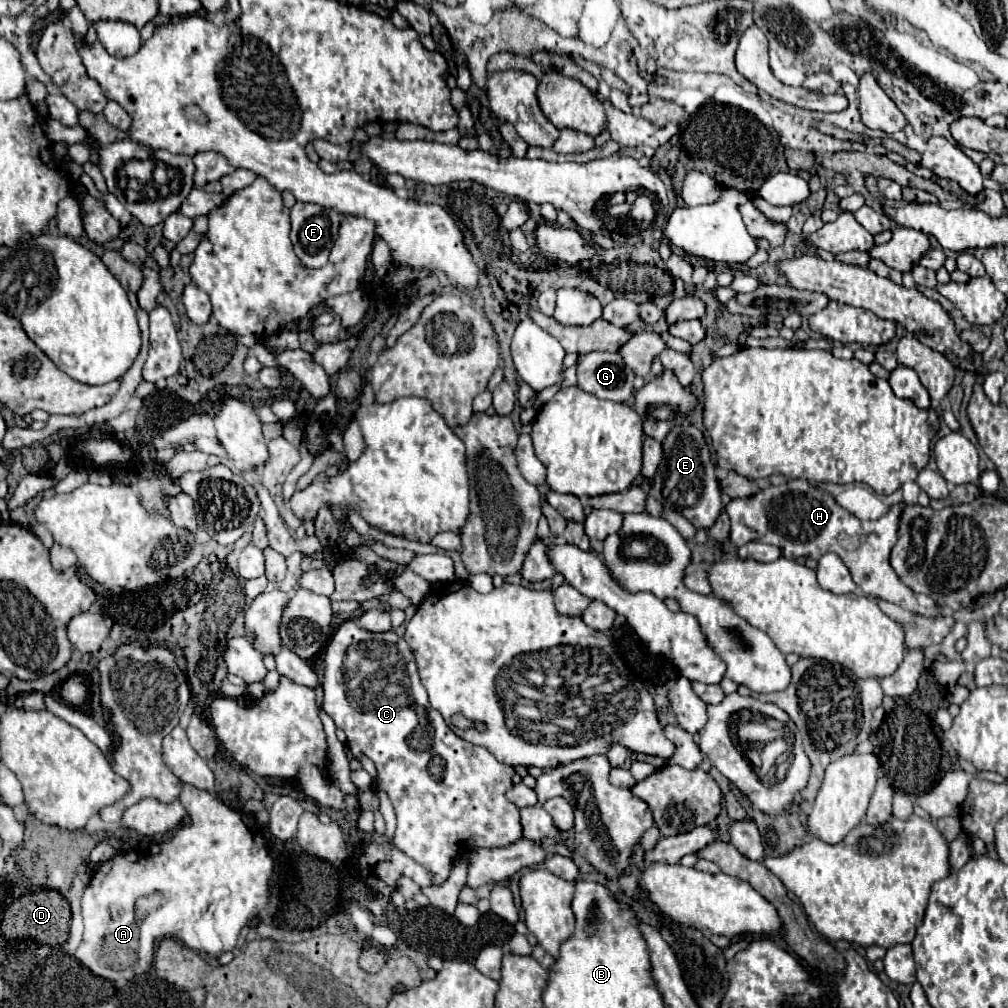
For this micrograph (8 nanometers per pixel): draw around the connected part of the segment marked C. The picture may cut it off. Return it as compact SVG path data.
M344 621L324 655L322 689L322 709L334 719L336 727L344 729L352 755L374 761L378 769L378 787L392 799L398 817L394 845L432 871L434 885L442 885L448 879L452 861L460 849L472 851L476 847L506 847L522 839L520 809L506 799L514 767L500 763L486 747L460 739L446 725L442 715L430 707L426 689L418 677L414 655L402 637L394 631L362 631L356 621Z

